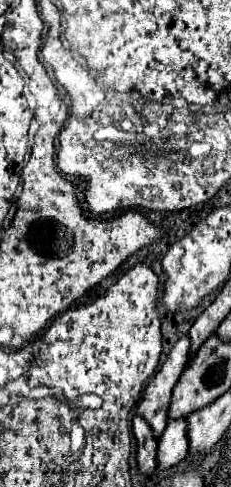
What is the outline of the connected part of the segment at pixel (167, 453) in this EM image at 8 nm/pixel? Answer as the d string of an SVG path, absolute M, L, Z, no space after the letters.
M187 418L183 422L167 422L165 432L159 438L157 464L159 468L169 468L179 464L189 450L187 444Z

